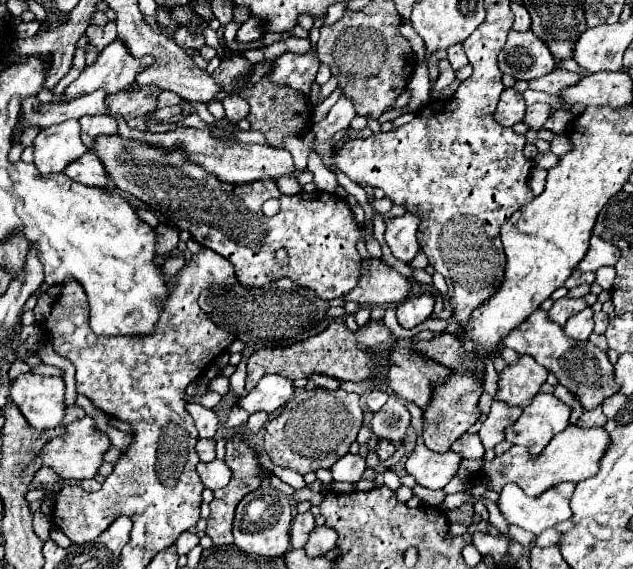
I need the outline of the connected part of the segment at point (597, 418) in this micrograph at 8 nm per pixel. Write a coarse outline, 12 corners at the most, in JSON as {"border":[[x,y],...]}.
{"border":[[601,407],[583,411],[579,427],[603,427],[607,417]]}

